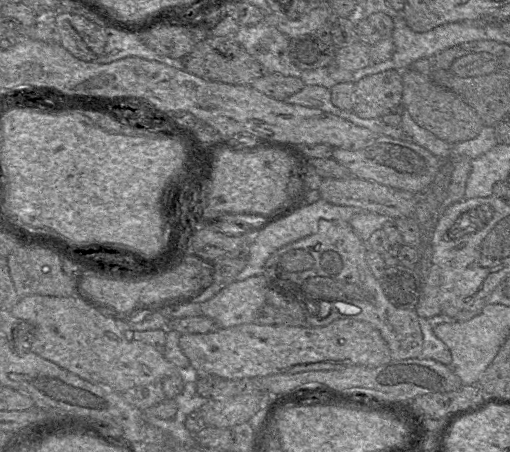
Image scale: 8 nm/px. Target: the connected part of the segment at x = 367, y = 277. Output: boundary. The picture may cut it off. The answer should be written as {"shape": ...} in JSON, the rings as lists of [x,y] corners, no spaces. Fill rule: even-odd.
{"shape":[[[320,220],[317,232],[287,244],[275,251],[266,261],[264,276],[267,278],[266,303],[272,305],[272,285],[291,287],[292,291],[305,296],[310,302],[305,313],[312,316],[316,309],[329,315],[335,306],[343,315],[353,315],[353,320],[365,321],[375,327],[386,341],[391,360],[418,358],[423,350],[423,334],[414,309],[395,306],[385,295],[379,280],[373,275],[366,262],[367,242],[354,232],[349,222],[341,220]],[[318,301],[335,302],[327,307],[313,307]],[[328,308],[329,311],[325,311]]]}

